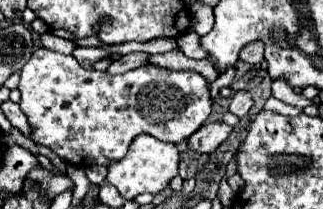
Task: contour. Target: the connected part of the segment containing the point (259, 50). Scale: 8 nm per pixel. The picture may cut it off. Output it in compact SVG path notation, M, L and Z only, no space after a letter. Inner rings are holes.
M253 41L241 51L241 61L251 63L251 65L261 65L263 63L263 51L265 51L265 45L261 41Z

